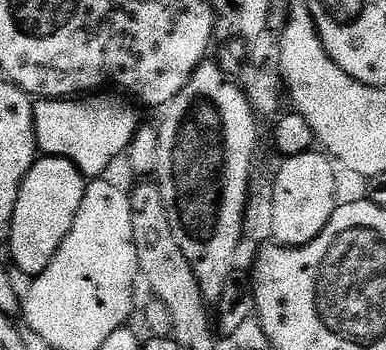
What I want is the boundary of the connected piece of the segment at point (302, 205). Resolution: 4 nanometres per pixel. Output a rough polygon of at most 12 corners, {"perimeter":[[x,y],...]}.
{"perimeter":[[324,152],[291,156],[273,182],[272,241],[306,246],[337,211]]}

